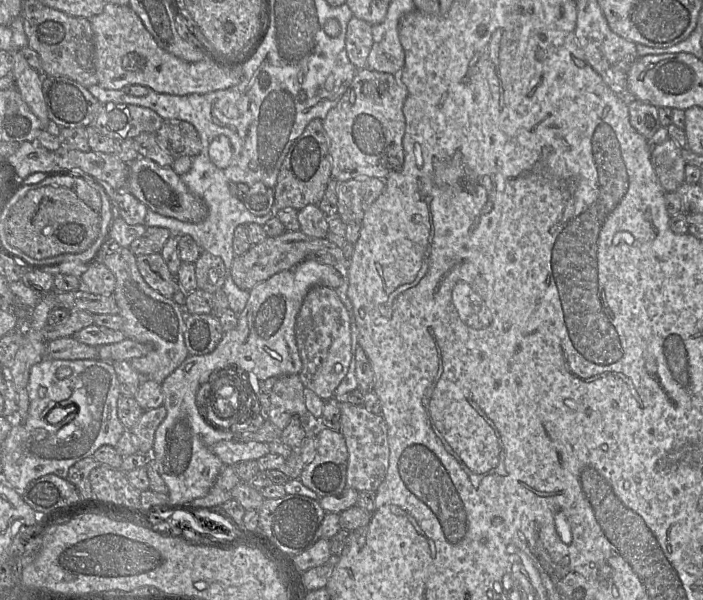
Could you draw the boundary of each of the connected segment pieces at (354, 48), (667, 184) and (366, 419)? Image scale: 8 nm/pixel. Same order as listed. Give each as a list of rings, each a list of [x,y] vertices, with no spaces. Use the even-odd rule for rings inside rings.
[[[353,16],[348,23],[345,47],[349,60],[357,69],[366,68],[372,45],[372,25]]]
[[[672,138],[651,147],[651,164],[667,192],[676,191],[684,183],[687,163],[682,156],[682,149]]]
[[[340,400],[340,432],[348,450],[346,486],[358,492],[376,492],[383,482],[389,465],[387,424],[382,415]]]

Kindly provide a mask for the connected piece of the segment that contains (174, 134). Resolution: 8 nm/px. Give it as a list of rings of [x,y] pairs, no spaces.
[[[165,119],[155,133],[158,144],[169,153],[174,159],[181,156],[189,156],[191,158],[197,156],[201,152],[201,140],[196,128],[187,121],[179,119]]]

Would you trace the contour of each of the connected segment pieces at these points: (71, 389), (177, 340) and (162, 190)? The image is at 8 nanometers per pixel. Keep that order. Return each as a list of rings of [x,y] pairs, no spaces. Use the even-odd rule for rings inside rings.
[[[42,359],[31,367],[27,390],[27,418],[24,423],[14,424],[1,443],[1,479],[17,491],[23,491],[31,481],[47,474],[66,479],[72,465],[94,455],[103,445],[115,447],[125,430],[117,414],[121,393],[112,363],[99,359]]]
[[[107,245],[98,262],[103,263],[116,279],[113,297],[123,320],[121,331],[126,338],[151,345],[148,354],[133,358],[130,364],[143,379],[162,384],[189,355],[184,341],[185,312],[172,298],[164,297],[145,282],[137,267],[136,256],[129,248]]]
[[[139,156],[129,163],[129,177],[125,190],[134,195],[146,207],[163,216],[184,222],[199,223],[207,215],[207,207],[203,200],[195,196],[184,184],[181,177],[172,167],[161,167],[153,160]]]

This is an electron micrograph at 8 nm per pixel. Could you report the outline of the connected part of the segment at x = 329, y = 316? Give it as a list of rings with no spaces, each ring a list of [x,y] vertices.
[[[315,286],[308,291],[297,316],[295,336],[302,360],[298,374],[302,384],[323,400],[333,398],[352,358],[350,318],[335,289]]]

